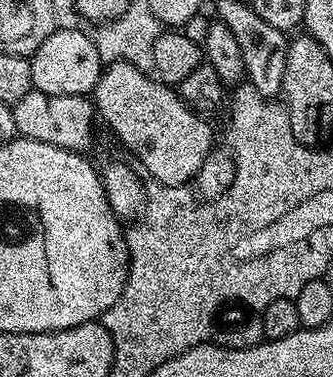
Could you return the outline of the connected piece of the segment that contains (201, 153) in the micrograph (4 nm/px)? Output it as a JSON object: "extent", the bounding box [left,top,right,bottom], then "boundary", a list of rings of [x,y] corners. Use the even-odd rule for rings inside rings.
{"extent":[92,62,212,187],"boundary":[[[128,62],[111,63],[105,68],[92,92],[92,102],[97,114],[118,134],[118,139],[142,162],[141,170],[151,176],[153,182],[163,183],[169,187],[189,184],[204,165],[212,150],[210,144],[210,127],[199,112],[190,110],[179,97],[173,86],[159,81],[153,74],[142,71]]]}

